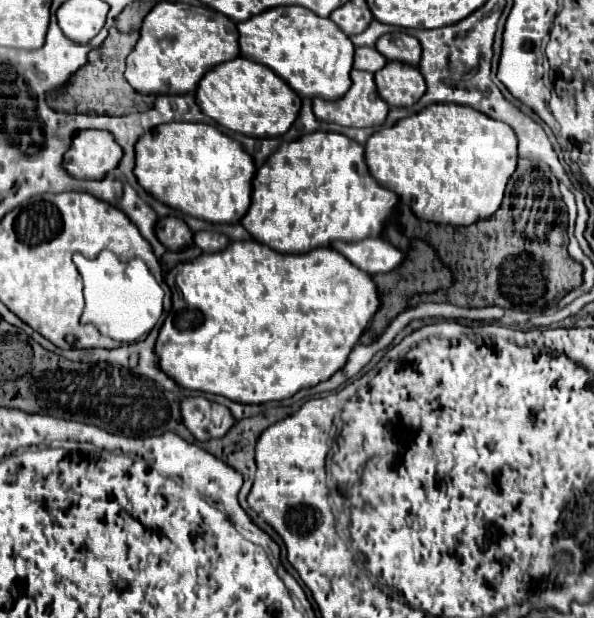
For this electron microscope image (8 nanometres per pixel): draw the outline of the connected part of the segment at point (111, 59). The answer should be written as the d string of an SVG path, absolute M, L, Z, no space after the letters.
M116 27L110 29L104 43L88 53L88 61L84 67L80 67L74 73L74 79L70 77L70 83L66 89L62 89L64 97L68 101L54 101L56 111L68 111L68 113L90 113L90 115L128 115L134 111L146 111L154 105L154 95L140 95L130 87L130 83L124 79L124 67L126 57L134 49L140 33L120 33Z

